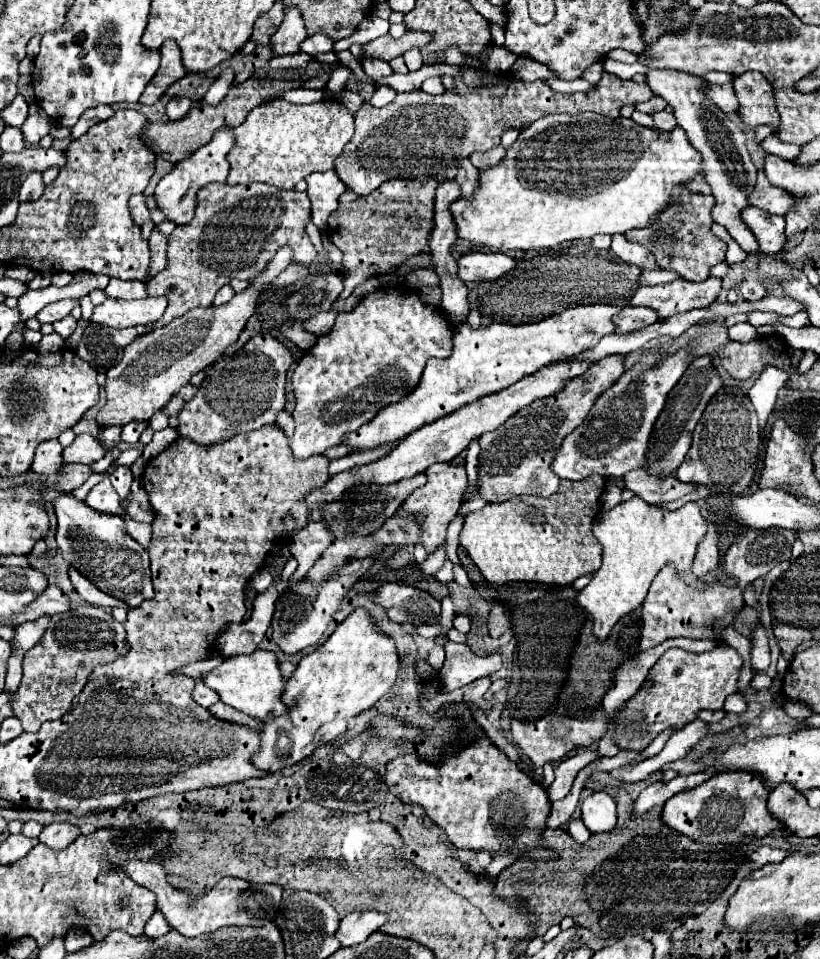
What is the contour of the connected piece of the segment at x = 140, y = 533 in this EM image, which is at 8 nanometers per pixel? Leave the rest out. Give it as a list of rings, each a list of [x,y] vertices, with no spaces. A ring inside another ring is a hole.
[[[126,520],[126,532],[128,536],[132,536],[140,546],[148,548],[150,544],[150,528],[148,524],[140,524],[136,520]]]

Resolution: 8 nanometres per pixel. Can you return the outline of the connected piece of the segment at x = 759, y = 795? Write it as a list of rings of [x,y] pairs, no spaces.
[[[744,770],[720,772],[710,780],[702,782],[700,786],[672,796],[672,800],[664,804],[662,820],[680,834],[692,840],[700,840],[704,844],[714,844],[714,842],[732,844],[736,840],[742,840],[744,836],[764,838],[784,826],[766,808],[768,792],[770,788],[754,772],[744,772]]]

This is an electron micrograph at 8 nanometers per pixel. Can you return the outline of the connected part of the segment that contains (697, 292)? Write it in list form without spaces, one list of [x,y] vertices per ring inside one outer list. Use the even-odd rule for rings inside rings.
[[[710,276],[704,282],[684,282],[674,280],[658,286],[642,286],[630,300],[628,306],[646,306],[668,318],[672,314],[688,312],[694,308],[704,308],[718,298],[722,280]]]

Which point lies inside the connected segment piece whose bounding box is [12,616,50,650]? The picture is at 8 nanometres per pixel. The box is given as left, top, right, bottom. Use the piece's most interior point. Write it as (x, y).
(27, 634)

